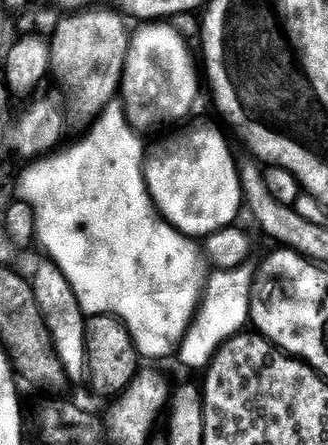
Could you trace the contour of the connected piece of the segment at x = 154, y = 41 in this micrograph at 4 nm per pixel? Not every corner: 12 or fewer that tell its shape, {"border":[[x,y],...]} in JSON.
{"border":[[166,21],[129,36],[120,103],[137,133],[198,99],[185,37]]}

